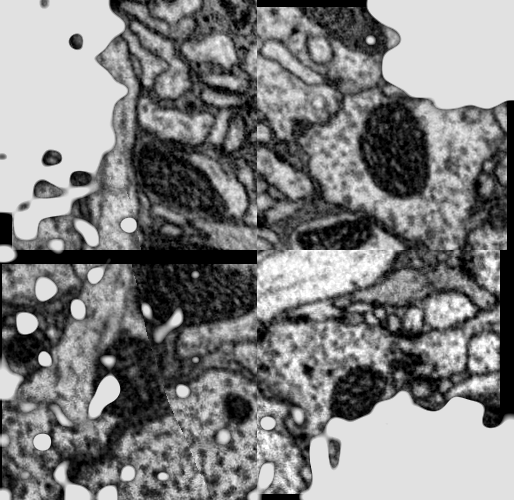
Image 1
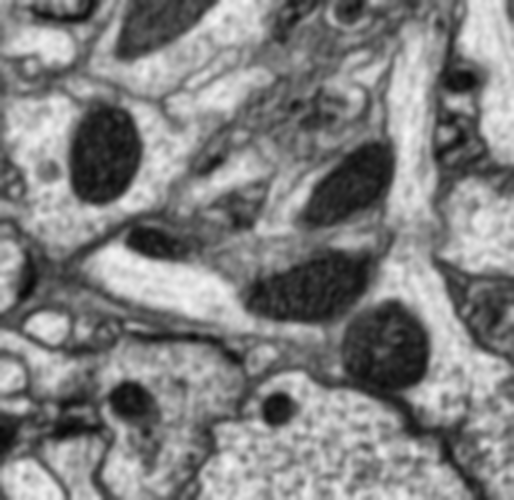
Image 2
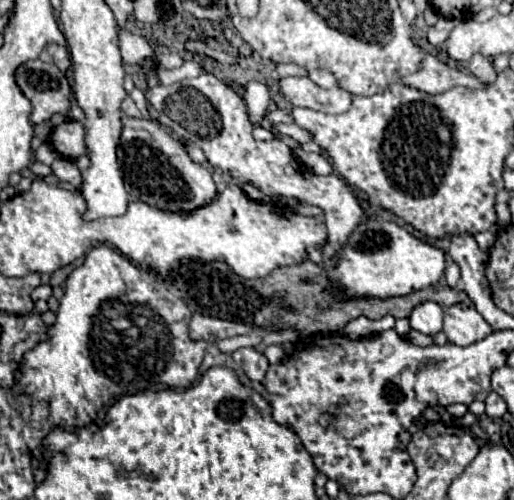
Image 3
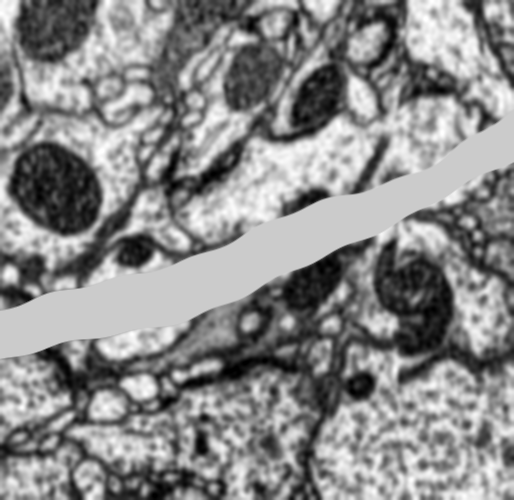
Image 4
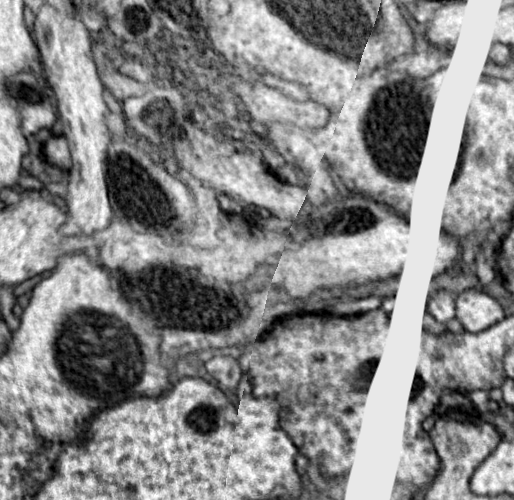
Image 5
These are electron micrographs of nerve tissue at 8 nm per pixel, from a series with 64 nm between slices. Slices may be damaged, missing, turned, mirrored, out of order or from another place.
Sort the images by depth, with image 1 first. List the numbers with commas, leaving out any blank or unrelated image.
1, 2, 5, 3, 4

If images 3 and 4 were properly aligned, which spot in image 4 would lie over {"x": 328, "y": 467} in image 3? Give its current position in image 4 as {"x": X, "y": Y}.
{"x": 295, "y": 484}

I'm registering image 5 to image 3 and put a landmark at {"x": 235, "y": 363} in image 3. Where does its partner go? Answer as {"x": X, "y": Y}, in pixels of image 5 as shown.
{"x": 207, "y": 373}

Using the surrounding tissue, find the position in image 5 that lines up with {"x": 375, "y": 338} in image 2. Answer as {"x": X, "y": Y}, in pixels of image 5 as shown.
{"x": 107, "y": 348}

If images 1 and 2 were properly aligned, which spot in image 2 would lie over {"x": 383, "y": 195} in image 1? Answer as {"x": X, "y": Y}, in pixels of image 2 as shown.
{"x": 118, "y": 201}

